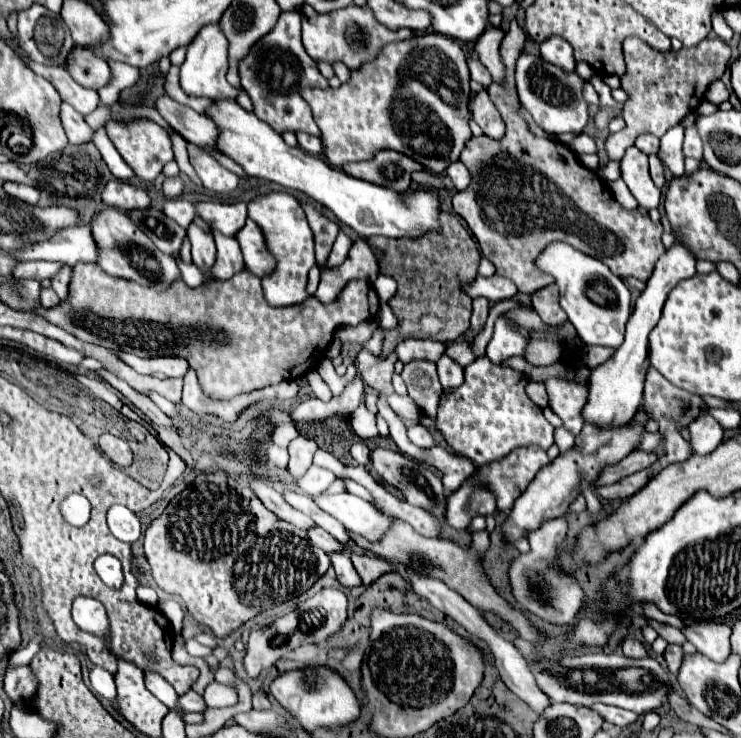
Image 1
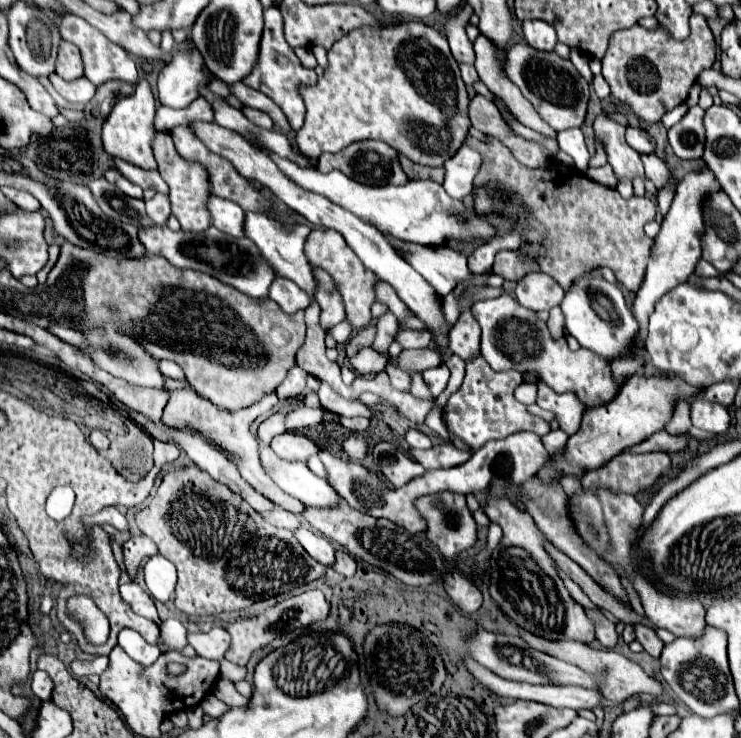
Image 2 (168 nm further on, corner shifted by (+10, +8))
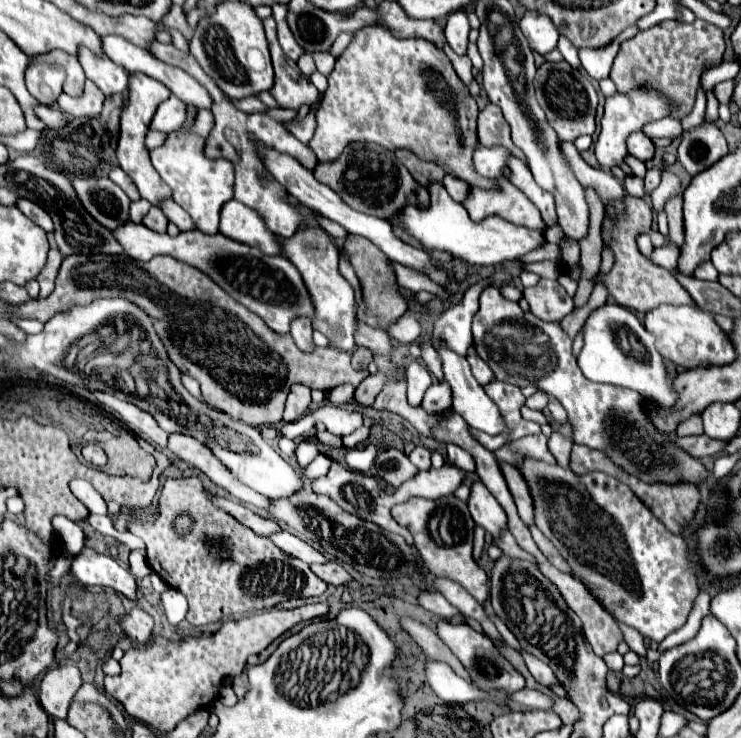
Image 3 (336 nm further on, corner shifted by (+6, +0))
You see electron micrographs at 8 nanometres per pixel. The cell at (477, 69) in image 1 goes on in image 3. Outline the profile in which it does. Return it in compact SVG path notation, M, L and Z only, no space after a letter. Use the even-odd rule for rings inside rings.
M457 10L453 12L449 18L447 18L447 24L445 24L445 38L449 42L449 46L453 48L455 54L459 56L465 56L467 54L467 44L469 44L469 20L467 20L467 14L463 10Z

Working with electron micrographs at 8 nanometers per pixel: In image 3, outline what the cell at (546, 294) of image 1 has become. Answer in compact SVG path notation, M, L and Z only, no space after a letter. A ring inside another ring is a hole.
M541 278L537 286L523 290L523 298L529 302L529 310L547 322L557 322L573 312L573 298L557 280Z

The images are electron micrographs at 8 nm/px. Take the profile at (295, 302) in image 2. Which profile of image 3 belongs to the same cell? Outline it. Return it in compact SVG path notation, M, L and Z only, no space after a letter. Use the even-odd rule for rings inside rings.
M297 318L291 324L291 336L295 340L295 344L303 350L303 352L311 352L313 350L313 338L311 338L311 320L309 318Z

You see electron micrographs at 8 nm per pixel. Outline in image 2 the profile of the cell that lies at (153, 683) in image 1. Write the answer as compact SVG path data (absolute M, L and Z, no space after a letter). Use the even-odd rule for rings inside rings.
M121 630L118 634L118 645L125 650L135 662L139 662L141 666L149 666L159 658L161 652L157 646L147 644L135 630Z

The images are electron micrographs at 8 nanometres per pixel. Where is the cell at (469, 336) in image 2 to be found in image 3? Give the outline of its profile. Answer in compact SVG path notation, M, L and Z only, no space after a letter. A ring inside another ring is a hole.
M473 344L469 346L469 352L467 352L467 362L469 362L469 366L471 366L471 372L473 372L473 376L477 378L477 382L483 386L483 384L487 384L487 382L491 382L493 380L493 372L491 372L491 368L477 356L477 350L473 350Z

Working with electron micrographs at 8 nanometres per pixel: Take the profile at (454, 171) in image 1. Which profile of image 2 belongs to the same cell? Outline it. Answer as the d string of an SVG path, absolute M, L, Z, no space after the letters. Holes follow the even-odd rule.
M463 146L453 160L445 162L443 188L453 198L465 198L473 190L473 180L481 166L481 154L469 146Z

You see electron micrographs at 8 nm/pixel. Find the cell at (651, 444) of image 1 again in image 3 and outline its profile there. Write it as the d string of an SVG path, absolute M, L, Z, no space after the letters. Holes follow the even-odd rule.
M691 416L689 420L681 422L677 428L677 436L689 436L689 434L703 434L703 424L701 424L701 416Z

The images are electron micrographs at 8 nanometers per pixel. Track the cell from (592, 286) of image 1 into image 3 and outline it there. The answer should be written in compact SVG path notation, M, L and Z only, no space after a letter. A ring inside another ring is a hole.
M605 304L589 314L583 324L583 350L577 362L581 372L593 382L607 382L637 390L643 398L661 406L671 406L675 402L675 392L671 390L663 358L653 346L653 334L643 328L631 310L619 304Z

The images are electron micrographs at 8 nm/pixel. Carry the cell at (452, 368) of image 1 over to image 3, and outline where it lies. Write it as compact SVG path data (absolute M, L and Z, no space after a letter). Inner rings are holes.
M435 380L431 388L425 392L423 398L423 410L429 414L439 414L441 410L447 410L451 406L451 388L447 382Z

